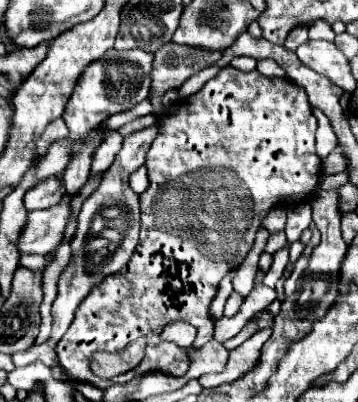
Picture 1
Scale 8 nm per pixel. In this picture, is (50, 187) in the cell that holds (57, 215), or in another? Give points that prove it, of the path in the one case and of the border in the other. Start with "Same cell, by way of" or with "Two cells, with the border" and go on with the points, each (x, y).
Two cells, with the border (27, 211), (45, 210), (51, 208), (52, 206), (59, 204), (61, 202), (61, 199), (63, 199), (65, 195)

